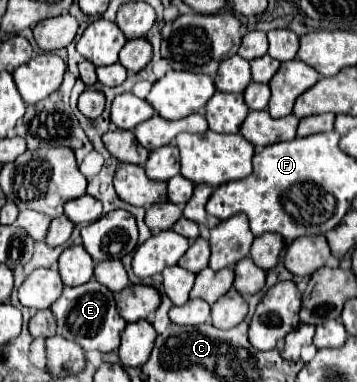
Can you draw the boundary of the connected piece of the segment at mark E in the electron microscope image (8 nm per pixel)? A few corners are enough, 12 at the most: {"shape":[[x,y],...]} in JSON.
{"shape":[[95,279],[51,305],[59,333],[85,351],[119,347],[125,319]]}

